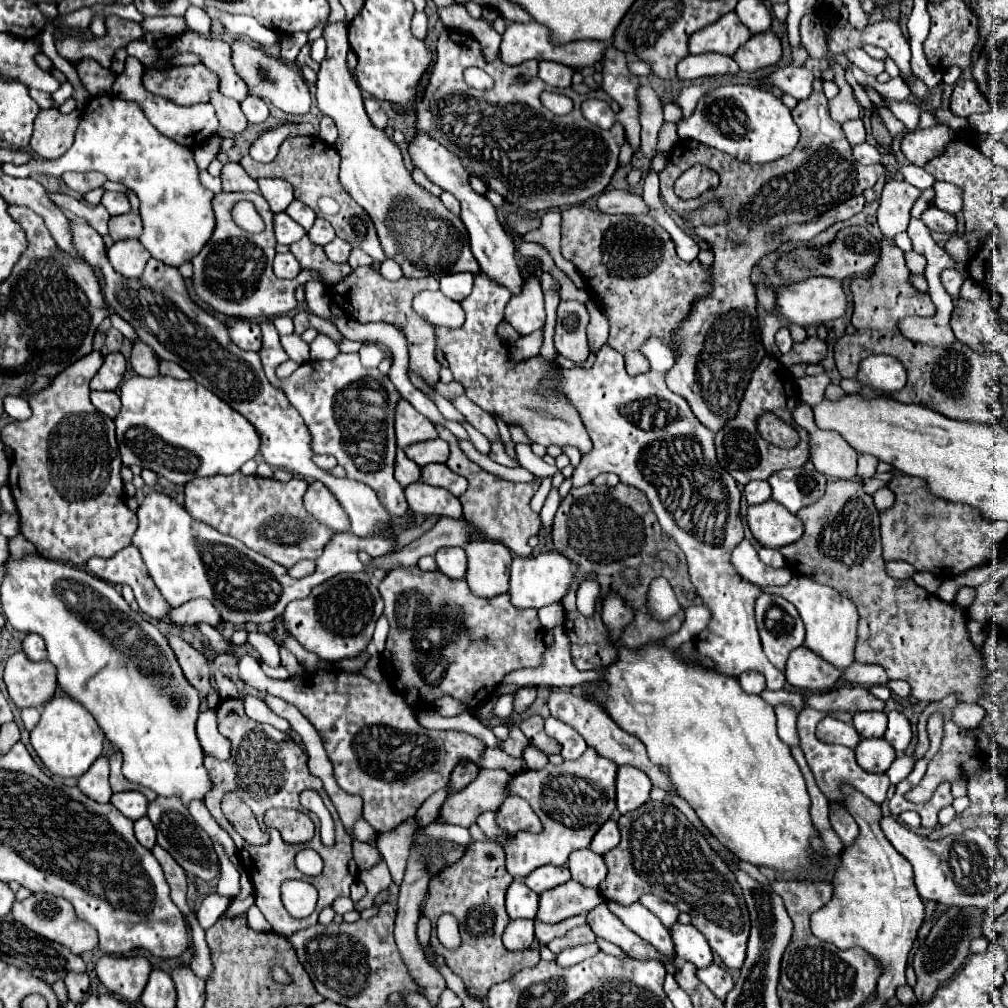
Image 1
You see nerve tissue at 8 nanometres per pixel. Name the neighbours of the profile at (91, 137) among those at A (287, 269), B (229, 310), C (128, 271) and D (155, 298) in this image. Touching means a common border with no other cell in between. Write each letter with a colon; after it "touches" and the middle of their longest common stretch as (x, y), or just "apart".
A: apart
B: touches (212, 231)
C: touches (145, 248)
D: touches (164, 262)

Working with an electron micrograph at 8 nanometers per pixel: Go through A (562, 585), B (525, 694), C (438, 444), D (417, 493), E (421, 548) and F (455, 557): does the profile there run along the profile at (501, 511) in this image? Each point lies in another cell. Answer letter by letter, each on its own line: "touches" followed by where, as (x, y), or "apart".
A: touches (522, 556)
B: apart
C: touches (449, 447)
D: touches (461, 507)
E: touches (468, 522)
F: apart

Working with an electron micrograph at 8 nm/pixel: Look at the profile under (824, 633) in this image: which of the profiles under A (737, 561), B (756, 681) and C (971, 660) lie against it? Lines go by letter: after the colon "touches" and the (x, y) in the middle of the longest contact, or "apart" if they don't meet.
A: touches (777, 585)
B: apart
C: touches (844, 596)

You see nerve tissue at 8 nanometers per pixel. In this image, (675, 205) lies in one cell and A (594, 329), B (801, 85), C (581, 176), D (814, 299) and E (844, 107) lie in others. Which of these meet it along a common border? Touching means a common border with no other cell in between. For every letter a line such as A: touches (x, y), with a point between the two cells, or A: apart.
A: apart
B: touches (806, 97)
C: apart
D: touches (760, 331)
E: touches (830, 114)

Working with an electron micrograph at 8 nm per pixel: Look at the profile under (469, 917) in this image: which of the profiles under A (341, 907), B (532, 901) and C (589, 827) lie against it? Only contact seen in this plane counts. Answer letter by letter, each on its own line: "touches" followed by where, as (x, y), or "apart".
A: apart
B: touches (505, 899)
C: touches (505, 862)

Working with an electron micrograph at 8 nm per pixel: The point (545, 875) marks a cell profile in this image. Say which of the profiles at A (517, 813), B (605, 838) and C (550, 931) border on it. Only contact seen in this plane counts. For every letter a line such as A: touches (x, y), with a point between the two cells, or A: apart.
A: apart
B: apart
C: apart

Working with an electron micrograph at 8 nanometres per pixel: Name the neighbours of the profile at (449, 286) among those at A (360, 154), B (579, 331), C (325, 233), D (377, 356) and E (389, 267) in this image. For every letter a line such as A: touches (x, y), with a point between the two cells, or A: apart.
A: touches (457, 272)
B: apart
C: apart
D: apart
E: apart

